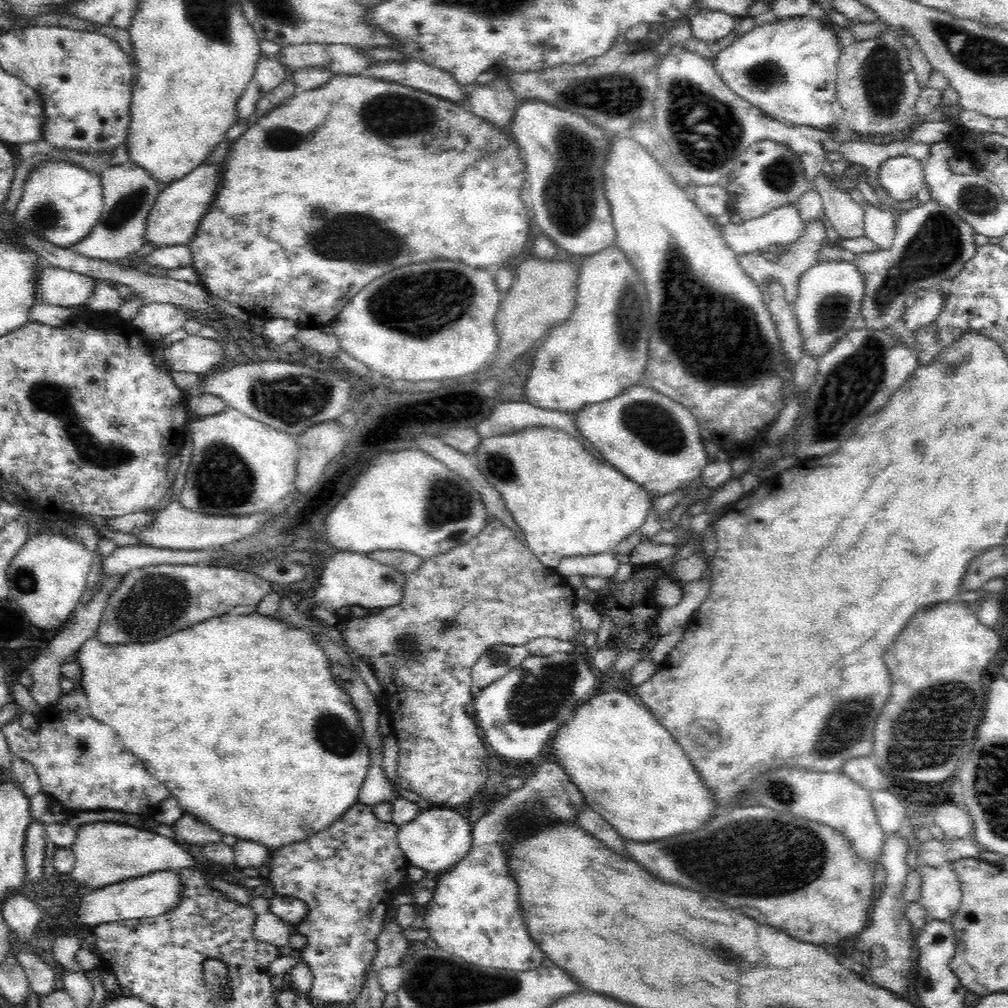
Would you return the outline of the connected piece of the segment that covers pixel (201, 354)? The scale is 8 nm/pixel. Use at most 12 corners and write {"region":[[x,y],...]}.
{"region":[[188,336],[164,350],[170,372],[213,370],[226,349],[216,339]]}

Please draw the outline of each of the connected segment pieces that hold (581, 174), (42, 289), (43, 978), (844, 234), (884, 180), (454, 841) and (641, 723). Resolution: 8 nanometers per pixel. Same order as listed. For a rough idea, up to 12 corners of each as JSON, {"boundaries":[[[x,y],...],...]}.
{"boundaries":[[[521,100],[511,132],[534,222],[570,254],[610,248],[612,133]],[[44,267],[35,304],[86,306],[99,281]],[[31,945],[15,957],[41,1000],[60,986]],[[818,174],[826,223],[842,239],[864,236],[864,207]],[[907,154],[880,165],[878,182],[891,204],[925,183],[922,162]],[[437,806],[398,826],[408,864],[443,873],[468,856],[472,828]],[[596,691],[552,735],[587,806],[636,842],[714,795],[650,709]]]}

